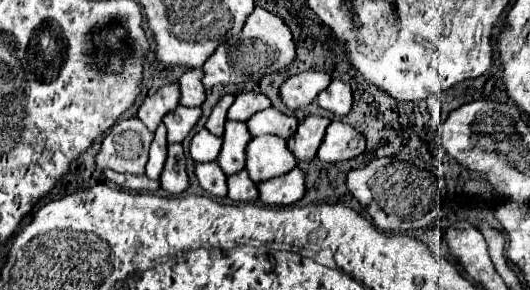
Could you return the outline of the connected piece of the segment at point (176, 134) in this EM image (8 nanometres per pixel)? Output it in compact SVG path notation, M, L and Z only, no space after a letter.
M177 106L173 112L165 114L163 124L167 126L167 142L169 144L183 142L183 138L195 126L199 116L201 116L201 108L185 108L185 106Z

